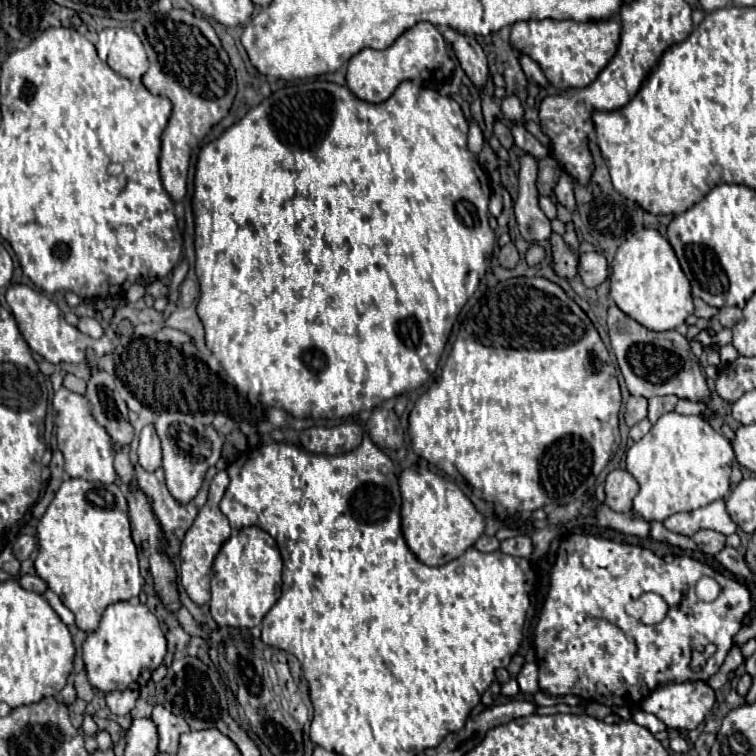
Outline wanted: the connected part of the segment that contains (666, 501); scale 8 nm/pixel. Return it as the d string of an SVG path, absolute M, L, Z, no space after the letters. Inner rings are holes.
M667 412L639 442L627 450L627 472L639 484L633 510L649 522L663 522L671 514L691 512L725 498L729 494L733 460L735 454L731 442L713 430L703 416Z

